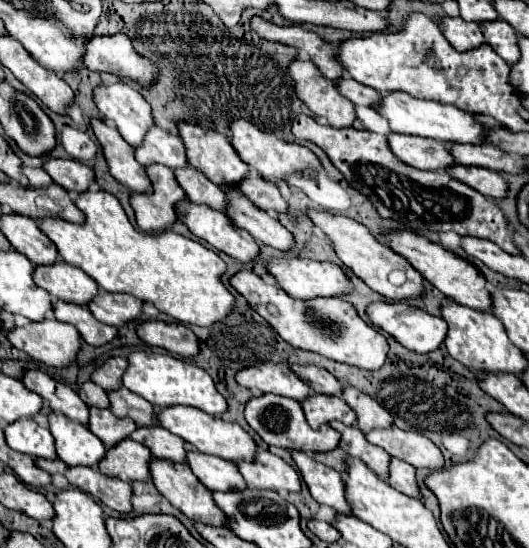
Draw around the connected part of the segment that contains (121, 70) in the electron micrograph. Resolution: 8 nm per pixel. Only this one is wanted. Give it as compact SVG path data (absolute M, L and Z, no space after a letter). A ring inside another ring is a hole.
M124 33L94 37L88 41L84 51L84 67L92 71L106 71L122 79L132 79L144 89L156 85L160 75L160 67L152 59L140 55L132 47L132 39Z

